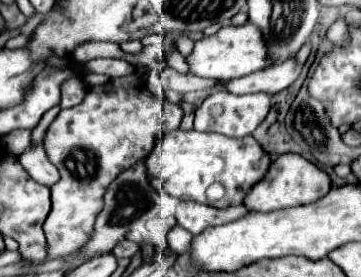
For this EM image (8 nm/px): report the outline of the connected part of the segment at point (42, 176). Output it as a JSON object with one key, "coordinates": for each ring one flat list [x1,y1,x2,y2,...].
{"coordinates":[[43,146,27,148,19,156,19,162,35,182,39,182,39,184,43,184,47,188,51,188,59,180,59,170,47,160,47,154,45,154]]}

